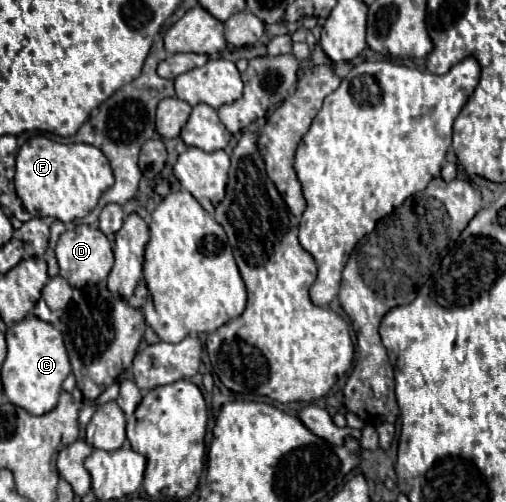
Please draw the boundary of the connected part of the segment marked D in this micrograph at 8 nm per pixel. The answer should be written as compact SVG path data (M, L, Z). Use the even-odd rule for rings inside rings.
M77 225L71 231L65 231L59 237L57 243L57 261L61 267L61 277L69 281L71 287L85 287L85 285L97 285L107 279L111 267L113 267L113 251L109 239L103 235L103 231L93 229L89 225Z

